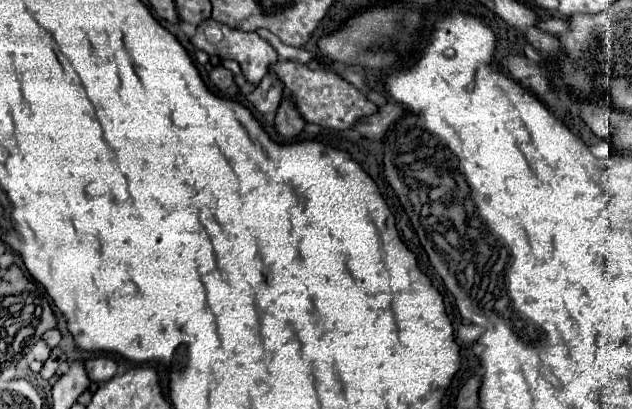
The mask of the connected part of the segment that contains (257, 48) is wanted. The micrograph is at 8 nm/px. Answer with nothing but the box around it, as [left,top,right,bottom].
[190,19,278,85]

